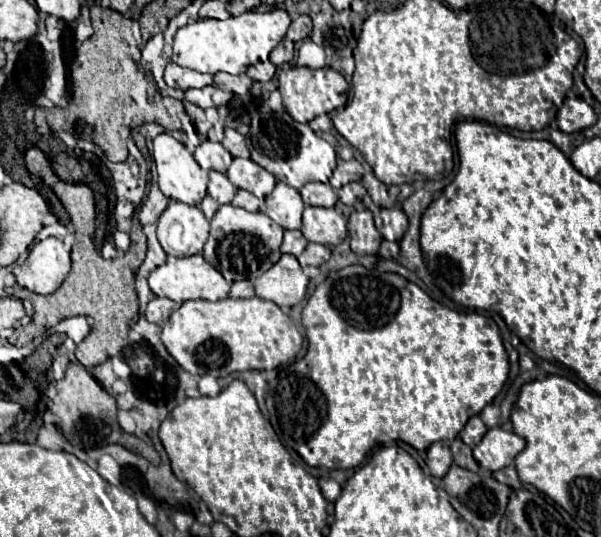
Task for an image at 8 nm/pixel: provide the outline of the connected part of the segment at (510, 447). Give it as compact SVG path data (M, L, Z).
M501 427L489 429L481 443L473 449L473 457L487 471L499 471L513 463L513 459L525 449L525 439L513 431L503 431Z

